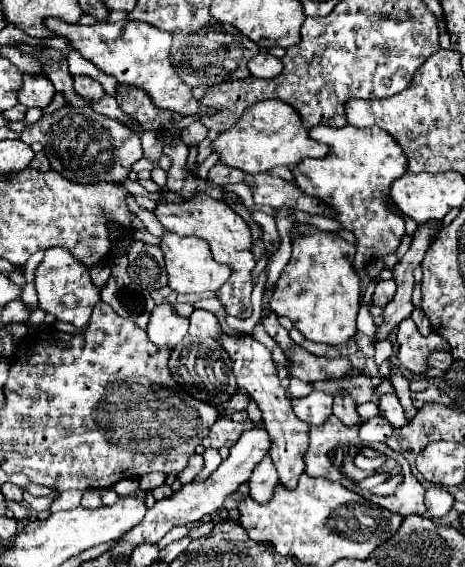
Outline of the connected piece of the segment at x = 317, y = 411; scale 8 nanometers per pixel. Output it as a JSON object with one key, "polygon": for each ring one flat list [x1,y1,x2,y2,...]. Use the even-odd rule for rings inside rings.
{"polygon":[[315,390,305,398,295,398,293,412,307,424,321,424,331,416,331,404,333,404,331,394]]}

